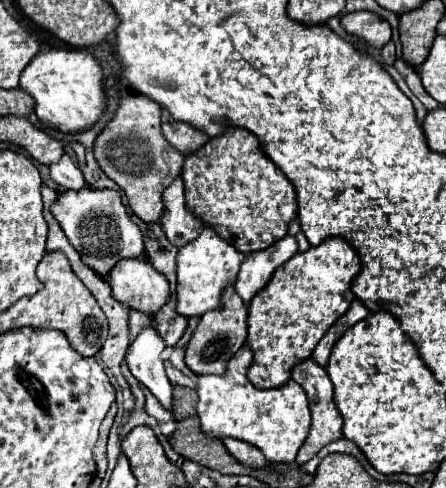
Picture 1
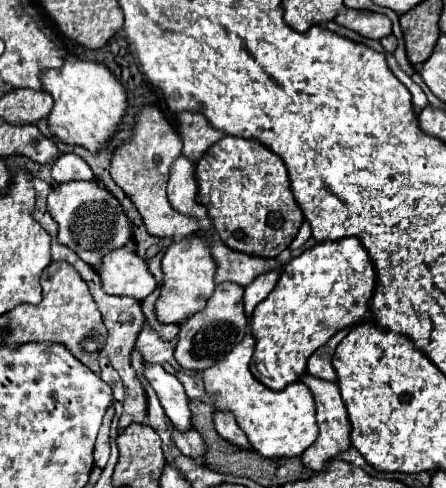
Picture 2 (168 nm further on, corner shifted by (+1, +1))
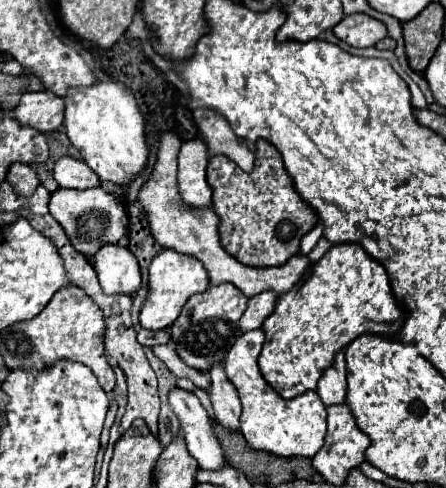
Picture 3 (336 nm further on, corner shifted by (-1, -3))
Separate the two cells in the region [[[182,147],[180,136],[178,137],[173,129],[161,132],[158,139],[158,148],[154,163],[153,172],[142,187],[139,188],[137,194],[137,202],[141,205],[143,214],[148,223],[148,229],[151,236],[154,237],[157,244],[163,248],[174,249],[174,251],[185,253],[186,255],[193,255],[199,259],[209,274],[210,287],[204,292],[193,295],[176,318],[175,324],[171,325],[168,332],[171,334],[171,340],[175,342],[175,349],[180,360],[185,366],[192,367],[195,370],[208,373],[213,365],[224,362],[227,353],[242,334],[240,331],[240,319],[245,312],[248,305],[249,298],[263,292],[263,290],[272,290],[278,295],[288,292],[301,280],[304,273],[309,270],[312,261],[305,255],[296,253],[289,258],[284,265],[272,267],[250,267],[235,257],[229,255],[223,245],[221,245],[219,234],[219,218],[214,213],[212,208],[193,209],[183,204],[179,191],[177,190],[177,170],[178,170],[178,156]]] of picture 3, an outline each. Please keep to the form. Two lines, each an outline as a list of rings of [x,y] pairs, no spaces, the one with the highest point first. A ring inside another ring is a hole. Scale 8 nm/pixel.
[[[173,129],[161,132],[153,172],[137,194],[137,202],[141,205],[148,223],[151,236],[163,248],[193,255],[199,259],[209,274],[210,286],[231,283],[247,297],[253,297],[263,290],[272,290],[278,295],[288,292],[301,280],[309,270],[312,261],[305,255],[296,253],[284,265],[272,267],[250,267],[229,255],[221,245],[219,234],[219,218],[212,208],[193,209],[183,204],[177,190],[178,156],[182,147],[180,136]]]
[[[231,283],[210,286],[204,293],[193,295],[171,325],[168,332],[175,342],[175,349],[185,366],[208,373],[213,365],[224,362],[227,353],[242,334],[240,319],[249,298]]]

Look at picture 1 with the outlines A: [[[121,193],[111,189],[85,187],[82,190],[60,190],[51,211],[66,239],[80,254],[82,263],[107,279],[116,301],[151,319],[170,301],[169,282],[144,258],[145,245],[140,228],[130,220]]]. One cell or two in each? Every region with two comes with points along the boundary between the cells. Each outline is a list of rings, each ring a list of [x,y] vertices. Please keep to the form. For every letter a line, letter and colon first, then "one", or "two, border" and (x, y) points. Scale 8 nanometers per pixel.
A: two, border (143, 258), (120, 259), (109, 272), (108, 279)

